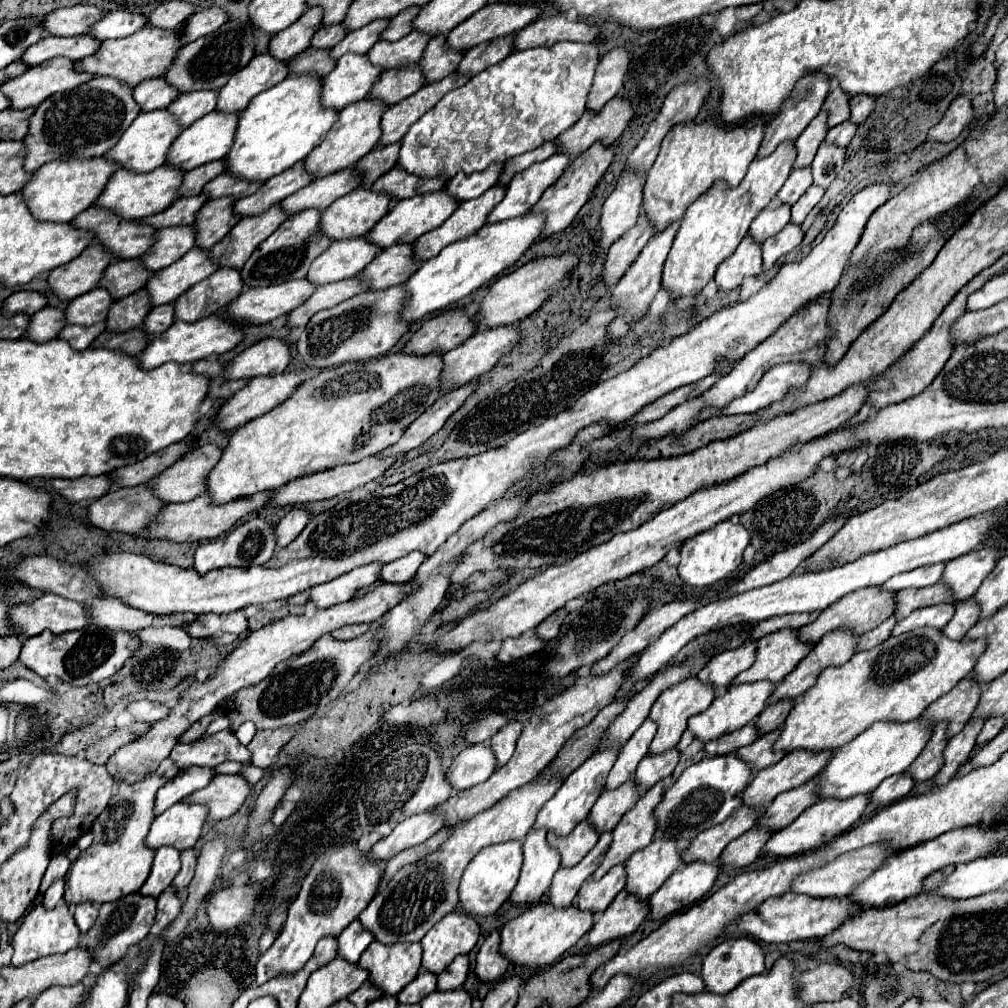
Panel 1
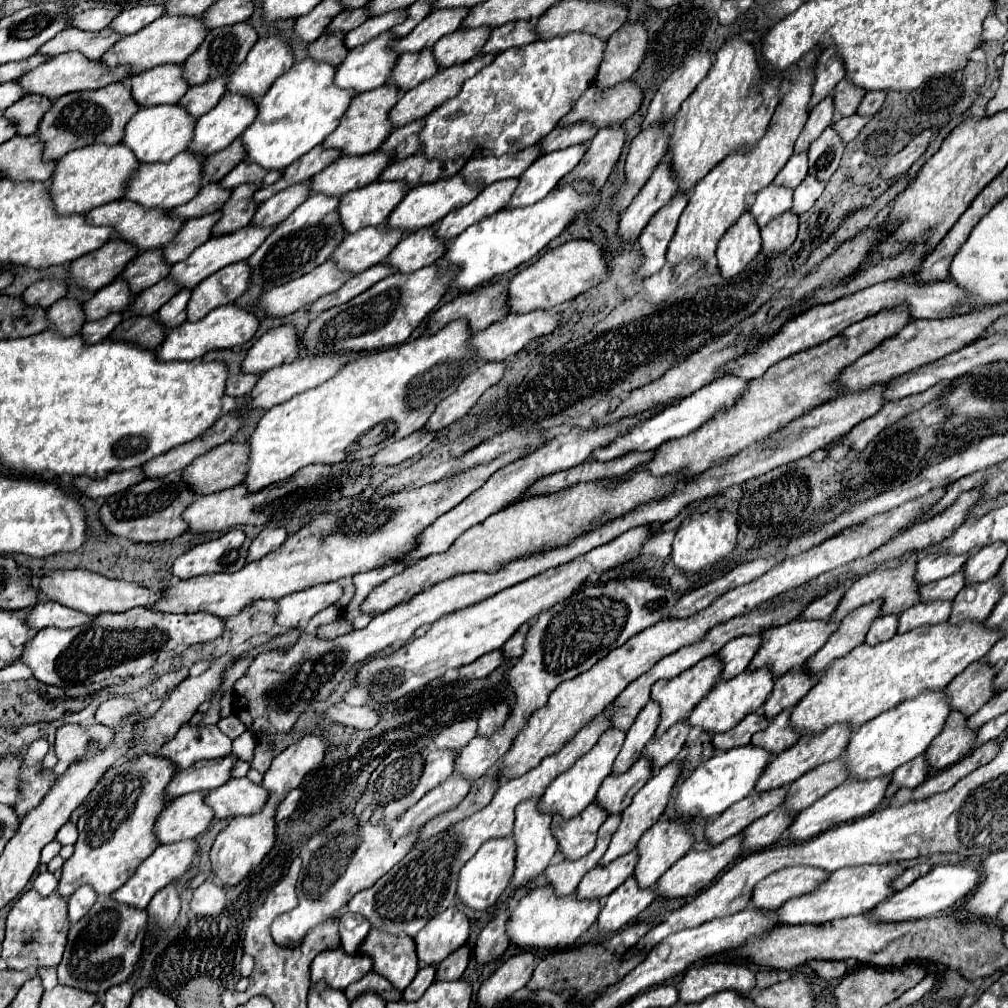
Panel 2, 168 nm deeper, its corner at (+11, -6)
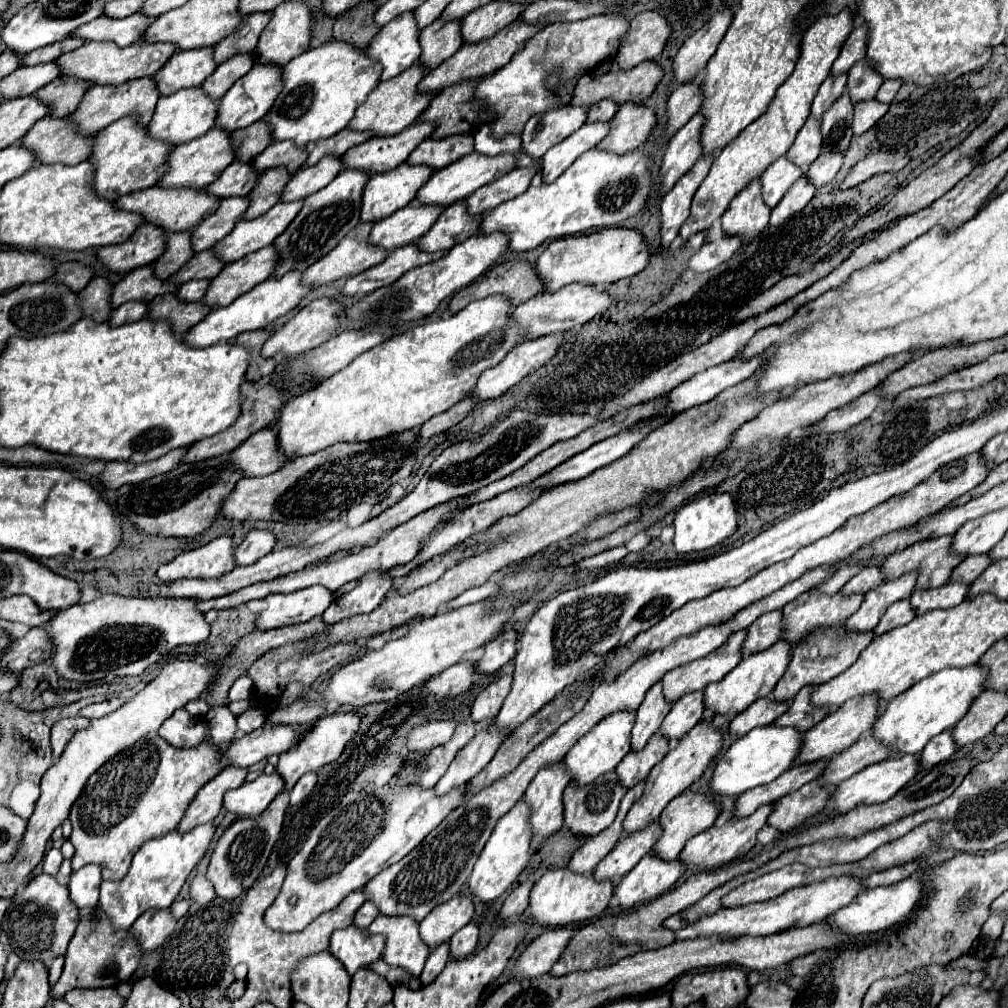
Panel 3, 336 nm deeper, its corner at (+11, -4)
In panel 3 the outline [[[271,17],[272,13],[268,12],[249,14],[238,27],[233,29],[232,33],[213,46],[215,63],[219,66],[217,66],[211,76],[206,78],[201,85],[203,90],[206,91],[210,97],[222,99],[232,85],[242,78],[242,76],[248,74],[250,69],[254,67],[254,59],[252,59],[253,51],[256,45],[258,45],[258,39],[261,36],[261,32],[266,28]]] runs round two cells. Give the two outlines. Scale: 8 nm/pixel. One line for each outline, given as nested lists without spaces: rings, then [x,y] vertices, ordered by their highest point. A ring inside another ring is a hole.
[[[268,12],[249,14],[232,33],[213,46],[215,63],[223,64],[225,60],[232,59],[232,56],[253,53],[261,32],[266,28],[271,17],[272,13]]]
[[[244,53],[225,60],[225,63],[219,64],[211,76],[204,80],[201,87],[210,97],[222,99],[232,85],[254,67],[252,57],[253,53]]]

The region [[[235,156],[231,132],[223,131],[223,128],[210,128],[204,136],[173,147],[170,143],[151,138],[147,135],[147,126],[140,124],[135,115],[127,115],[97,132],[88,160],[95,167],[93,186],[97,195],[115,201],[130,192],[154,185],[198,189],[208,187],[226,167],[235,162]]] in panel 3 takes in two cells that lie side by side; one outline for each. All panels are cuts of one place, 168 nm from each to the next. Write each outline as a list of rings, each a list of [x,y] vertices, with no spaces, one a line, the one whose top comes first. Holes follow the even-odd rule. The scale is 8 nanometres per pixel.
[[[127,115],[106,126],[95,135],[92,154],[88,157],[89,163],[95,167],[93,186],[97,195],[115,201],[130,192],[157,185],[168,169],[167,156],[172,149],[170,143],[147,135],[147,126],[140,124],[135,115]]]
[[[213,127],[204,136],[190,140],[189,143],[173,147],[172,153],[167,156],[168,169],[163,173],[157,185],[159,187],[191,187],[204,188],[213,184],[225,168],[235,162],[236,148],[231,140],[231,132],[223,128]]]

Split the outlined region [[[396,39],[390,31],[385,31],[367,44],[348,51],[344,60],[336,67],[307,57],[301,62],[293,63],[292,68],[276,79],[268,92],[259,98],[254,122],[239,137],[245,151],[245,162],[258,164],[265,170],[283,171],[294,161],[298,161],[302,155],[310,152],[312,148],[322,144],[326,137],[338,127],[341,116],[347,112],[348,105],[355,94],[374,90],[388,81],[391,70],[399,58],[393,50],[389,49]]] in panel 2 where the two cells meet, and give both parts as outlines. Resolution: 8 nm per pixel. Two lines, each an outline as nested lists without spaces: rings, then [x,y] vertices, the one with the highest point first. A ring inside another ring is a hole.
[[[385,31],[374,40],[367,42],[367,44],[357,46],[348,51],[341,64],[335,67],[335,86],[343,90],[352,90],[355,94],[359,94],[385,85],[397,58],[399,58],[393,50],[389,49],[389,46],[396,39],[395,36],[390,34],[390,31]]]
[[[306,57],[301,62],[293,63],[288,72],[276,79],[268,92],[257,101],[257,116],[254,122],[239,137],[245,151],[245,162],[258,164],[265,170],[283,171],[294,161],[298,161],[302,155],[324,142],[338,127],[341,116],[347,112],[348,105],[355,95],[352,90],[343,90],[335,86],[335,70],[335,66]]]

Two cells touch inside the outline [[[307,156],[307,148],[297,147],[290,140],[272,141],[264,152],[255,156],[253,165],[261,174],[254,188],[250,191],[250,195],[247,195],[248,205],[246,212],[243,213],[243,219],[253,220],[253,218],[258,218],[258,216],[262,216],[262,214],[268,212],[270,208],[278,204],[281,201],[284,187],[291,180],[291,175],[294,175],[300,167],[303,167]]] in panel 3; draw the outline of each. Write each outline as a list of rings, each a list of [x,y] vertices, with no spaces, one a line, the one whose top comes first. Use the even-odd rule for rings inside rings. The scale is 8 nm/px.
[[[281,140],[280,142],[272,141],[264,152],[258,154],[258,156],[255,156],[253,165],[256,167],[256,170],[259,170],[261,173],[269,168],[285,167],[285,169],[287,169],[291,175],[294,175],[294,173],[300,167],[303,167],[304,163],[306,163],[307,156],[307,148],[297,147],[295,143],[291,142],[290,140]]]
[[[285,167],[269,168],[262,172],[250,195],[247,195],[248,205],[243,219],[258,218],[278,204],[282,191],[290,180],[291,173]]]

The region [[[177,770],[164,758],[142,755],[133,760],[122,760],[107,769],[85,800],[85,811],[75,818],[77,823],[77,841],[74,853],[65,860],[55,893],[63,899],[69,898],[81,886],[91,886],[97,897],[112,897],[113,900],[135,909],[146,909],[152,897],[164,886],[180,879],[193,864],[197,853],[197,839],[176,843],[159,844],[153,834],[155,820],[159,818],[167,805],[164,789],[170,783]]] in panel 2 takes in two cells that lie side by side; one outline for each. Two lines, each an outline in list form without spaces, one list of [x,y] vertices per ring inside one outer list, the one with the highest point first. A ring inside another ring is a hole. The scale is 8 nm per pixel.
[[[142,755],[133,760],[122,760],[107,769],[85,800],[85,811],[75,818],[77,823],[77,841],[74,853],[65,860],[61,870],[55,893],[63,899],[69,898],[81,886],[91,886],[97,897],[112,897],[112,893],[124,886],[140,864],[159,846],[158,839],[153,834],[155,820],[159,818],[164,806],[167,805],[164,789],[170,783],[177,770],[174,765],[164,758]]]
[[[197,839],[159,844],[156,850],[140,864],[138,870],[135,870],[134,876],[131,876],[124,886],[113,891],[112,899],[121,902],[122,905],[135,907],[135,909],[146,909],[150,905],[152,897],[160,889],[180,879],[189,870],[196,853]]]

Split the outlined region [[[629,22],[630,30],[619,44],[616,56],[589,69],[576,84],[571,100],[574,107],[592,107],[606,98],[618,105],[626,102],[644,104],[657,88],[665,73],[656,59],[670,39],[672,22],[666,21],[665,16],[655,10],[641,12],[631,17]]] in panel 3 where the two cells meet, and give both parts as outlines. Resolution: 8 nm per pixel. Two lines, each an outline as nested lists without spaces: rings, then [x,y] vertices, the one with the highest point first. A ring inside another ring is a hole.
[[[645,11],[629,19],[630,30],[617,50],[620,69],[630,69],[644,60],[657,59],[670,39],[672,22],[659,12]]]
[[[610,57],[583,74],[575,86],[571,103],[574,107],[592,107],[593,104],[598,104],[598,102],[610,98],[618,105],[626,102],[644,104],[645,100],[653,94],[664,74],[664,69],[661,68],[660,63],[655,59],[644,60],[634,66],[634,68],[626,70],[619,68],[618,61],[615,60],[615,57]]]

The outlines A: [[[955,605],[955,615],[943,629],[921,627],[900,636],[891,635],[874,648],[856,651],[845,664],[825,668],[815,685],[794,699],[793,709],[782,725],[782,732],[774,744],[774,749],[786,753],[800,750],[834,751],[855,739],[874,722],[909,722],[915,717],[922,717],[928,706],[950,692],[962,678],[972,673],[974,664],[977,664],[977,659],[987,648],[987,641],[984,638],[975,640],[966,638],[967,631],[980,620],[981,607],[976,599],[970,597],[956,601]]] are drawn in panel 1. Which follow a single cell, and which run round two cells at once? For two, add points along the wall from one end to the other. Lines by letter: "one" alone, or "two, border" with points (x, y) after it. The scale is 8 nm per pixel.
A: two, border (942, 629), (951, 639), (965, 637)

